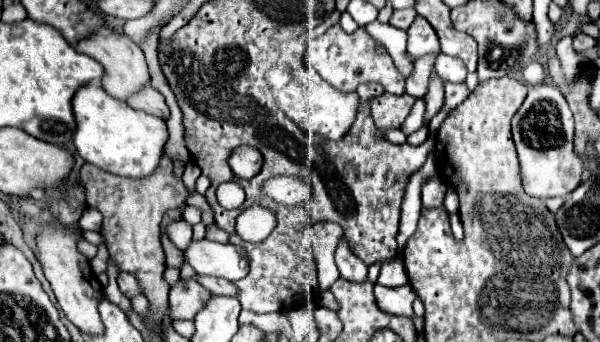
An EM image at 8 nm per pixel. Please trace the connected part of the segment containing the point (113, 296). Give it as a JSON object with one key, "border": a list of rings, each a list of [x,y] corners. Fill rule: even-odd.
{"border":[[[110,282],[110,284],[106,286],[104,296],[106,296],[110,302],[118,304],[124,312],[128,312],[128,310],[130,310],[130,300],[120,292],[120,288],[118,288],[118,284],[116,284],[116,282]]]}

